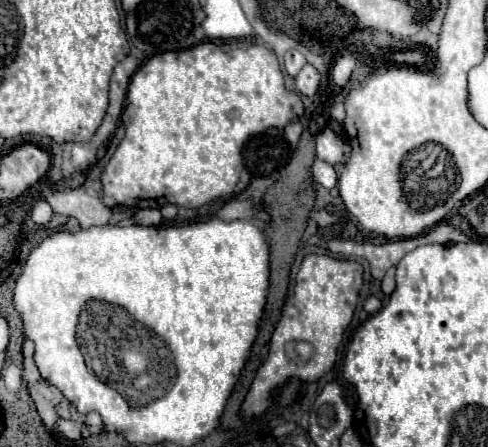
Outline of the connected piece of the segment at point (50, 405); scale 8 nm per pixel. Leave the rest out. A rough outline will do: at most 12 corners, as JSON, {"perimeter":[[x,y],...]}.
{"perimeter":[[33,343],[21,345],[23,383],[45,427],[57,421],[61,391],[33,363]]}

